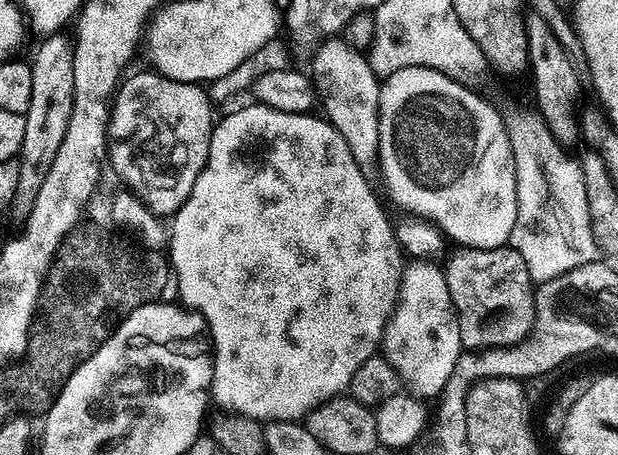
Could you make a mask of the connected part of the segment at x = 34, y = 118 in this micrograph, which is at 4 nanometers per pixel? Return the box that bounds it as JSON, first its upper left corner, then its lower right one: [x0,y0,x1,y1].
[16,33,73,200]

